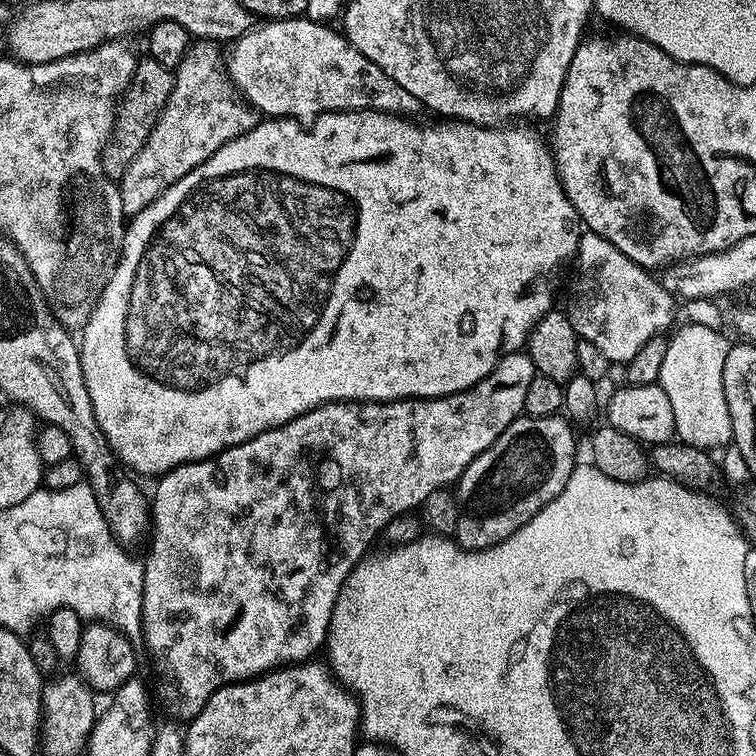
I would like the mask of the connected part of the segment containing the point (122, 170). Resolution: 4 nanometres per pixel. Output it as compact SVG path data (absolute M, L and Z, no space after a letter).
M144 58L137 63L136 75L132 77L126 99L119 105L116 113L114 144L120 148L109 146L104 149L104 169L112 180L117 182L121 180L126 174L130 162L134 162L136 152L142 150L142 146L146 146L146 142L150 138L150 130L154 130L174 85L176 85L176 78L173 69L162 66L162 62Z

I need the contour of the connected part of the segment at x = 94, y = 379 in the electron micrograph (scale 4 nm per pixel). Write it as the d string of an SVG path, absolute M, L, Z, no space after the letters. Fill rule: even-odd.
M325 112L305 126L299 120L291 118L261 119L246 134L238 139L226 142L202 166L190 170L186 178L174 182L174 186L166 189L159 198L150 202L146 210L131 217L124 229L124 249L120 251L120 260L116 264L110 282L106 282L106 290L98 298L96 308L85 322L82 335L79 337L80 361L82 374L90 394L90 402L94 406L94 414L98 418L98 426L102 426L108 444L115 451L119 463L144 476L159 478L171 468L180 464L189 464L195 460L206 460L215 456L225 448L233 448L239 444L253 440L271 428L282 426L294 417L318 408L321 404L337 402L383 402L386 400L432 400L436 396L449 396L455 392L474 386L494 366L502 353L521 351L525 347L529 332L544 315L553 311L552 287L556 284L556 271L560 264L573 259L580 241L578 217L574 206L566 198L564 187L560 185L560 177L556 171L556 161L552 158L549 145L544 144L536 136L523 132L513 126L481 128L475 124L463 122L440 122L437 128L418 128L416 123L401 116L390 116L385 112ZM248 164L272 164L272 168L280 168L280 172L288 172L292 176L292 196L288 196L288 208L284 208L284 200L280 200L280 252L332 252L336 256L336 264L344 264L344 280L340 280L340 288L336 288L336 296L332 296L332 304L328 304L328 312L324 312L324 320L320 320L320 328L296 348L296 352L288 352L288 356L276 356L276 360L264 360L264 364L256 364L244 380L224 380L220 388L212 388L212 392L200 392L200 396L184 396L184 392L168 392L168 388L160 388L160 384L152 384L152 380L144 380L144 376L136 376L132 372L132 364L120 356L120 328L124 328L124 304L128 304L128 288L132 288L132 272L136 272L136 260L140 260L140 248L144 248L144 240L152 236L152 228L176 208L172 200L184 200L184 192L188 188L196 188L204 176L220 176L220 172L232 172L232 168L248 168Z

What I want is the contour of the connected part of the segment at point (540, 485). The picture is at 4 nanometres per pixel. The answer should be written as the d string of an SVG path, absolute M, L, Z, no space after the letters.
M522 414L506 430L502 430L500 437L488 447L470 466L460 475L460 479L454 488L457 510L457 528L454 539L460 547L470 552L477 552L483 548L489 548L495 544L501 544L510 534L514 534L542 506L546 506L566 486L572 469L578 463L576 457L576 438L572 434L572 428L567 424L569 421L563 415L554 416L530 416Z

